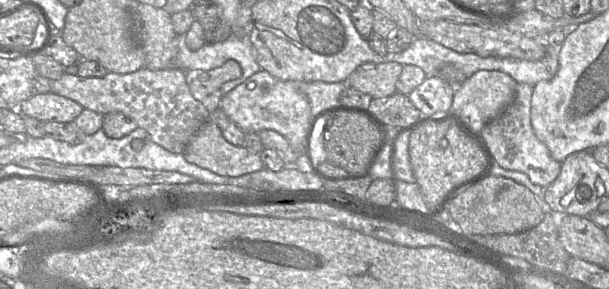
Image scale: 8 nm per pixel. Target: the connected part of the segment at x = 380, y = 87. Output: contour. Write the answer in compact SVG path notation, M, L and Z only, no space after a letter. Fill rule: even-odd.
M387 60L366 62L351 73L346 84L362 92L367 98L384 98L396 92L396 82L402 66Z

